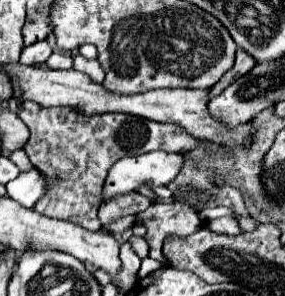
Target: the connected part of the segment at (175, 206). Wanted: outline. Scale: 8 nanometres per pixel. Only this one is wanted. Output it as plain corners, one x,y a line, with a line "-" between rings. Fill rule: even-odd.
153,203
147,211
139,213
141,223
147,227
147,243
151,247
149,257
165,263
161,253
163,241
177,233
195,233
201,229
201,219
195,209
185,203

